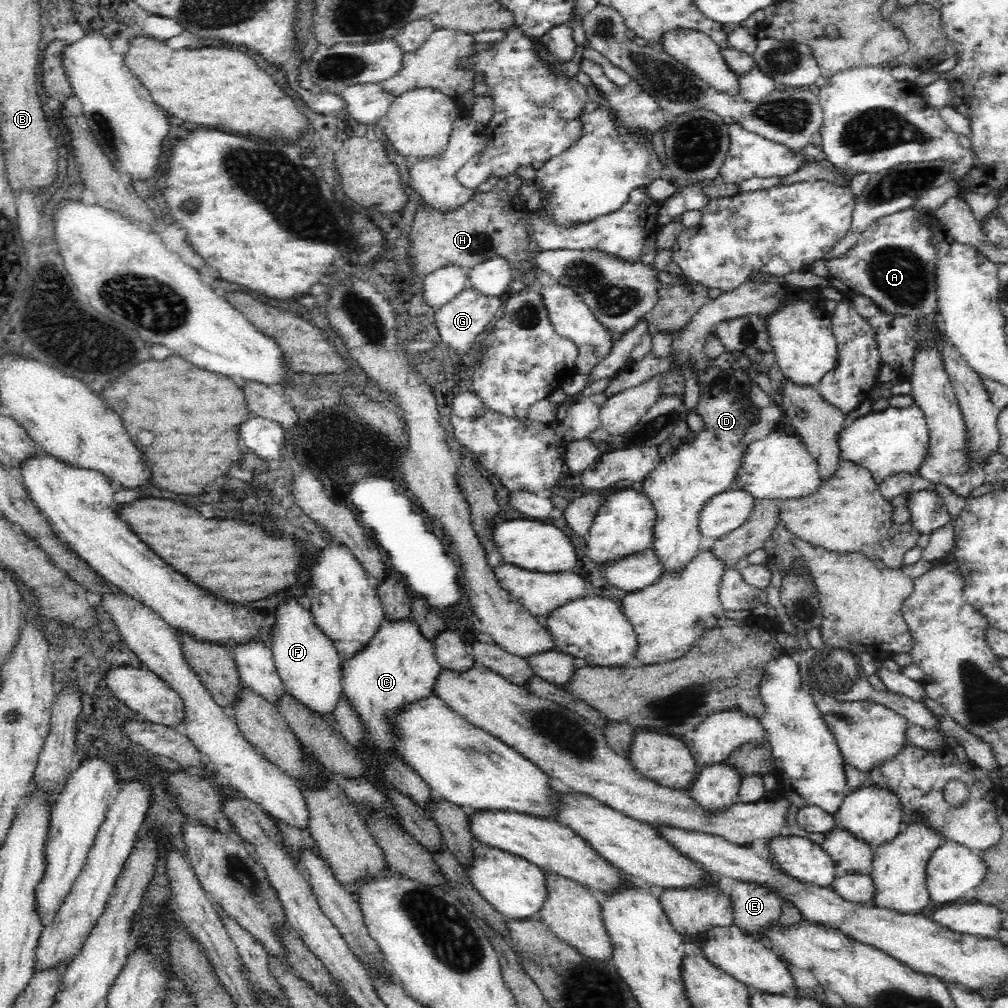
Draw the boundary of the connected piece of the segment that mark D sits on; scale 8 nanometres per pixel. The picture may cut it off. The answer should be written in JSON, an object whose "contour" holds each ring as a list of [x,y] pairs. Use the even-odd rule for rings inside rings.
{"contour":[[[711,388],[699,390],[699,399],[694,408],[694,414],[698,414],[702,418],[701,422],[704,422],[704,428],[695,433],[694,437],[687,442],[673,443],[673,440],[669,439],[672,442],[671,451],[662,455],[656,468],[650,470],[650,474],[646,475],[644,480],[641,480],[637,485],[637,488],[647,496],[656,511],[652,547],[656,549],[656,553],[660,555],[660,559],[664,563],[664,572],[679,569],[698,552],[703,535],[700,531],[700,512],[710,498],[731,488],[736,474],[743,466],[748,444],[752,442],[752,440],[746,440],[748,430],[756,425],[754,414],[760,412],[761,408],[754,405],[749,397],[732,393],[726,392],[726,398],[724,398],[724,392],[712,394]]]}

